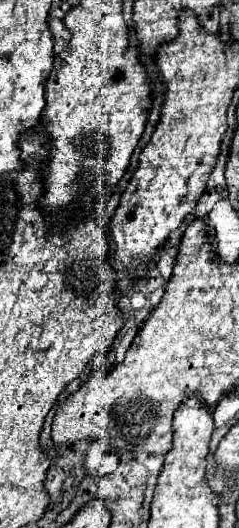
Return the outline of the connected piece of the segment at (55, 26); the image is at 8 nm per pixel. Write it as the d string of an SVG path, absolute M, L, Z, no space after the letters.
M50 19L48 25L50 25L50 31L54 33L54 53L64 51L70 41L70 31L66 29L66 25L60 19Z

